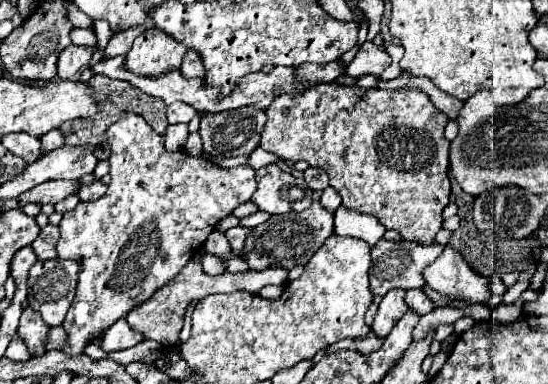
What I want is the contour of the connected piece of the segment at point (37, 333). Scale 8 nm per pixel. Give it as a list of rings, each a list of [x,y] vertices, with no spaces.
[[[26,307],[22,311],[20,317],[20,327],[18,327],[18,337],[28,345],[28,351],[36,357],[36,355],[44,355],[44,339],[48,335],[48,325],[44,323],[44,319],[40,317],[38,311],[34,311],[32,307]]]

